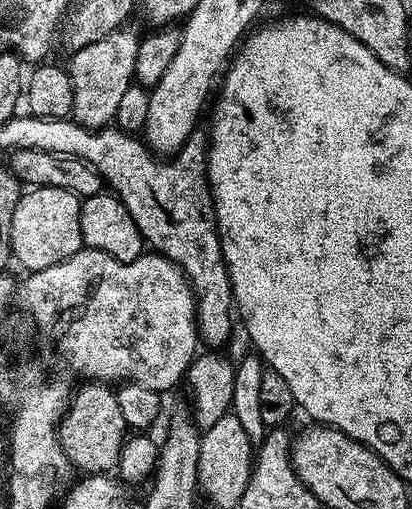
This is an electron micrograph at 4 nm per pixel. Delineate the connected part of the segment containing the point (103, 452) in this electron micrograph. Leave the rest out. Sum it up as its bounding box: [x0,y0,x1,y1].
[59,381,129,471]

